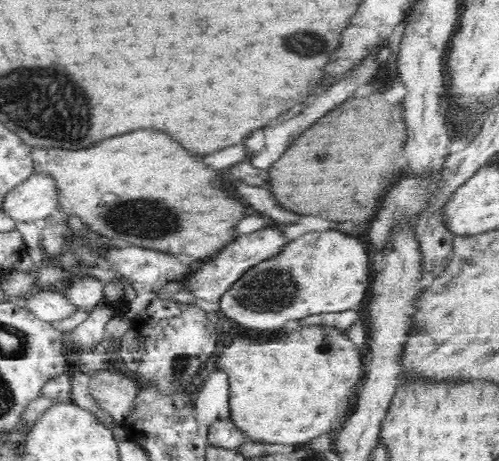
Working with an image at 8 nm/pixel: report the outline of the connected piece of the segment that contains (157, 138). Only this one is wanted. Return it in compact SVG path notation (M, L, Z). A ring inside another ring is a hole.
M136 130L116 136L86 150L31 147L34 172L50 172L60 186L60 206L63 212L82 216L98 232L122 238L132 246L172 254L186 254L197 260L209 260L238 238L238 222L246 218L248 204L232 192L233 187L224 180L224 172L204 164L204 156L188 152L178 140L160 130ZM108 192L118 194L118 200L102 200Z

